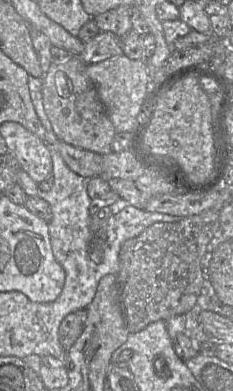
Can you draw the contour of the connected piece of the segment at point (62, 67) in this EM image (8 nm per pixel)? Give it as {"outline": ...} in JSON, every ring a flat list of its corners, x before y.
{"outline":[[71,56,68,60,52,60,47,73,42,77,43,104,53,132,62,141,80,149,101,155,113,152,112,142,116,130,101,102,96,87,87,75,87,64,79,56]]}

